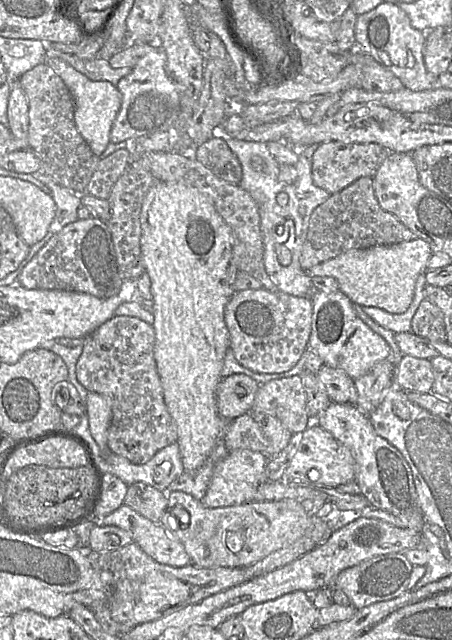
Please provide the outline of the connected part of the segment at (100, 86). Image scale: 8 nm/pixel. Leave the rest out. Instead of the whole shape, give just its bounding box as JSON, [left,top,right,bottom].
[44,58,122,156]

